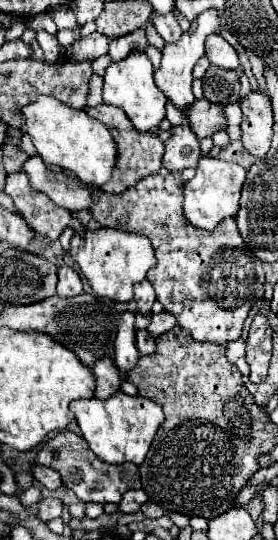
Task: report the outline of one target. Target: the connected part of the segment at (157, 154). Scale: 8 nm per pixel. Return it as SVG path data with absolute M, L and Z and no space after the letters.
M98 105L98 107L90 107L86 109L86 113L98 121L102 121L108 131L112 133L114 141L116 141L116 149L118 149L118 157L116 157L116 173L110 177L110 181L106 185L102 185L100 189L104 193L124 193L130 185L136 185L142 177L154 175L160 171L162 165L162 155L164 155L164 143L160 141L158 135L152 133L138 133L134 129L134 125L130 123L130 119L126 117L126 113L122 113L122 109L114 107L114 105Z

